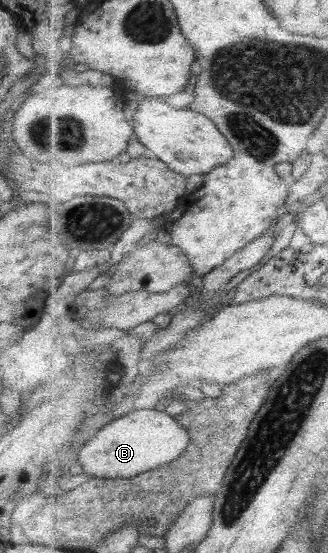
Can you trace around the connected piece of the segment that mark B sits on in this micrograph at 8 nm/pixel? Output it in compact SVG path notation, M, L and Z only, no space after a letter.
M134 410L100 430L80 454L80 464L86 474L117 479L132 478L166 466L182 456L191 441L191 434L174 416L160 410Z

